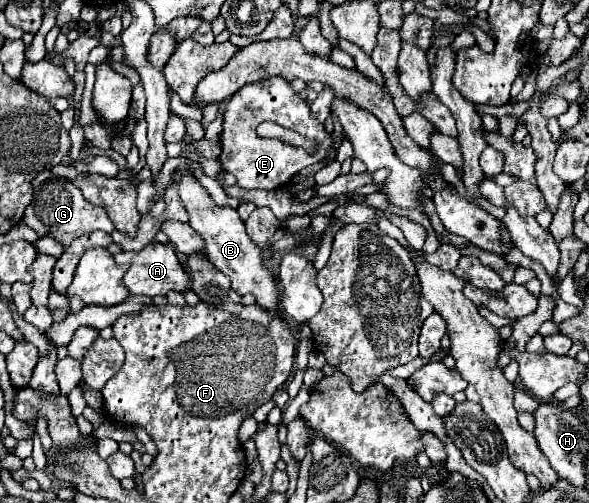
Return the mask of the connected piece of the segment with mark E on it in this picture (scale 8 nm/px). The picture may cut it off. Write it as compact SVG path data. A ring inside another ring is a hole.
M270 78L268 82L256 82L256 86L244 86L244 90L238 90L232 98L232 102L226 108L224 116L224 130L220 136L222 154L220 162L226 168L226 172L234 174L240 188L246 190L276 190L290 182L292 176L296 176L302 168L312 166L316 162L324 162L332 150L334 134L326 132L322 122L316 122L312 118L310 106L306 100L302 100L290 86L290 82L284 82L284 78ZM260 122L276 122L282 128L294 130L308 138L318 138L320 150L310 156L302 148L290 146L282 140L270 140L270 138L258 138L256 128Z

